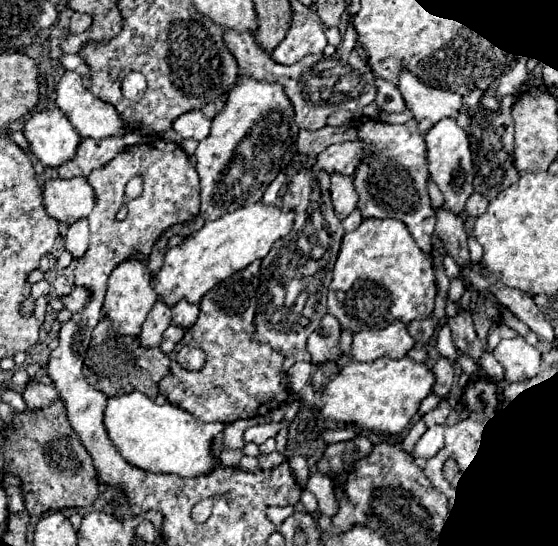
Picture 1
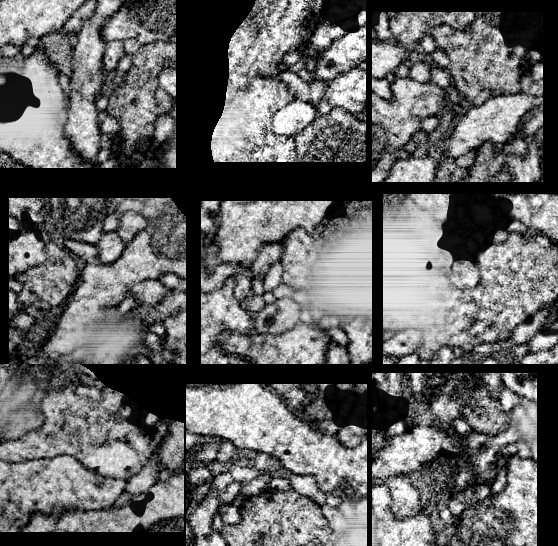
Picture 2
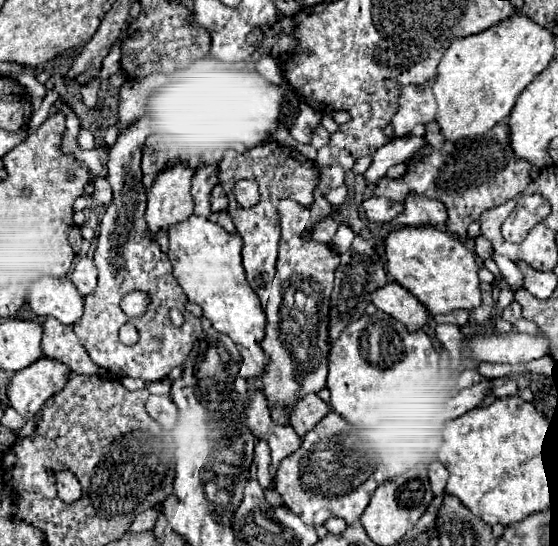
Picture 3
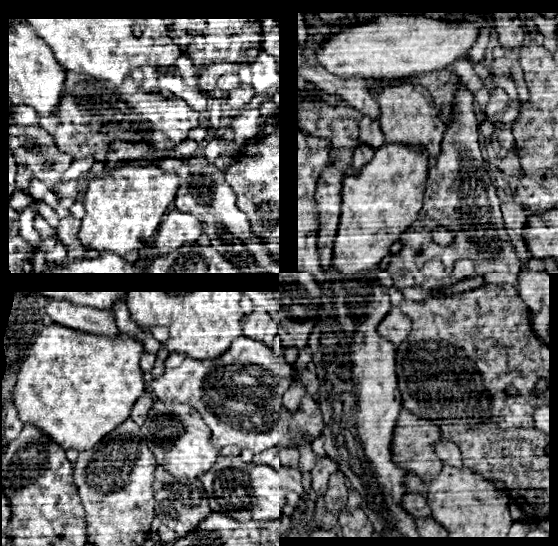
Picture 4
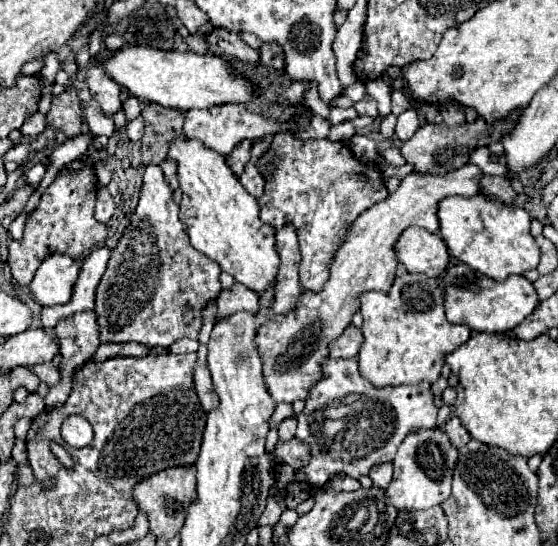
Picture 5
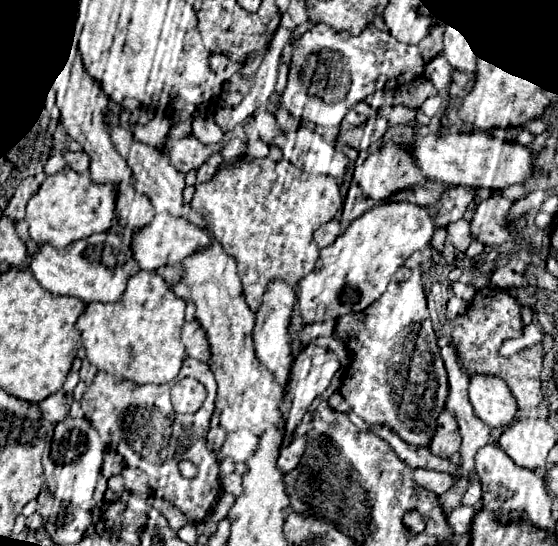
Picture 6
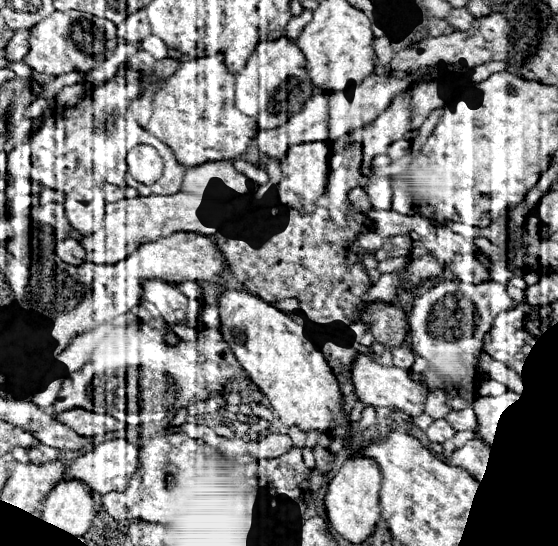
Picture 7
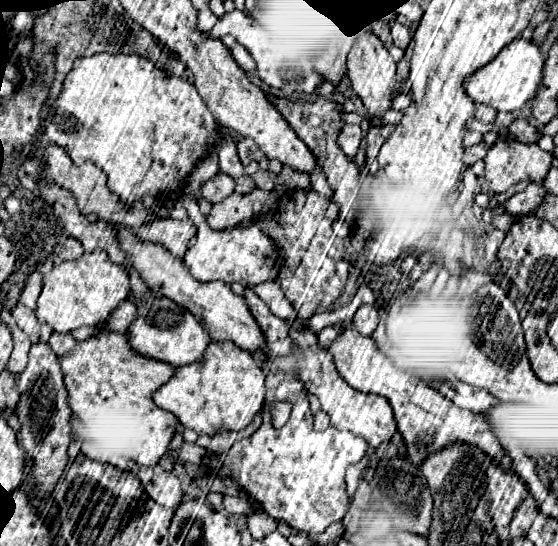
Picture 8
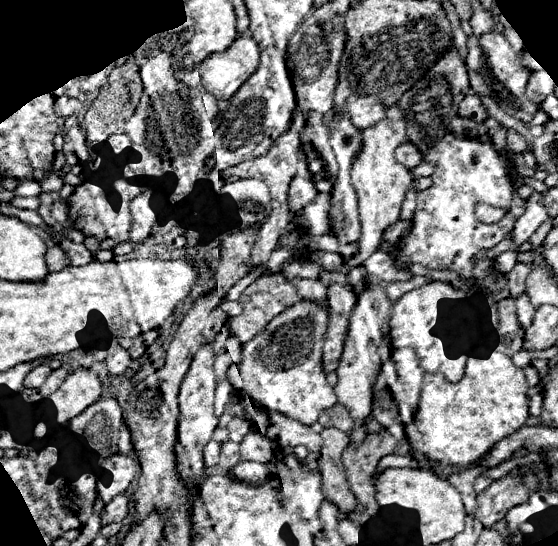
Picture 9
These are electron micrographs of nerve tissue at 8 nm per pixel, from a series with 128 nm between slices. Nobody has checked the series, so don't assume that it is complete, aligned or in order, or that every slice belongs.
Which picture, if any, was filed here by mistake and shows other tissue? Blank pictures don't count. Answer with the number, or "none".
2

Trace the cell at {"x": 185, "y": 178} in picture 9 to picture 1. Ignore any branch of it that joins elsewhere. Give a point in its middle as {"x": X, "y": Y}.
{"x": 14, "y": 234}

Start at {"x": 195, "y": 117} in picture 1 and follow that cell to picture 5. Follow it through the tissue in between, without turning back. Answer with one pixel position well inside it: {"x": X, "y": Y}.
{"x": 202, "y": 382}

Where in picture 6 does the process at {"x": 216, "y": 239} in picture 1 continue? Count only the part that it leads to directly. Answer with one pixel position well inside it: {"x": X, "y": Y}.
{"x": 352, "y": 274}

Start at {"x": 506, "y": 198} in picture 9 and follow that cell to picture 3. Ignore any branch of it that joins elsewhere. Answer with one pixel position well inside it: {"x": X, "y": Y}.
{"x": 334, "y": 471}

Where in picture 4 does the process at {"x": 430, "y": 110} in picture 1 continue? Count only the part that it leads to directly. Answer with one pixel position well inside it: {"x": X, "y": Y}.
{"x": 244, "y": 492}

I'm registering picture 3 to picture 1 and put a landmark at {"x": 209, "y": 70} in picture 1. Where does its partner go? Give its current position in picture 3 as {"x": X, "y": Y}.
{"x": 154, "y": 466}

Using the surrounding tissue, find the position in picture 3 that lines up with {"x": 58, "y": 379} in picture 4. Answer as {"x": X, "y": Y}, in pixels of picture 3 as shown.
{"x": 509, "y": 446}

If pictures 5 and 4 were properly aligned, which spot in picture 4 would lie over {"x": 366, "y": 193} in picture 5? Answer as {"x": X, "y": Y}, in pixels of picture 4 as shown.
{"x": 242, "y": 169}

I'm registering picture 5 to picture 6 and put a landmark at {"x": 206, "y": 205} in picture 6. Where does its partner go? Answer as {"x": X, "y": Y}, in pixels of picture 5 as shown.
{"x": 374, "y": 199}

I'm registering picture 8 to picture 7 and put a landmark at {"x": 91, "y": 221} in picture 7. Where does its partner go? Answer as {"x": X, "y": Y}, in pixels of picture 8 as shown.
{"x": 350, "y": 437}

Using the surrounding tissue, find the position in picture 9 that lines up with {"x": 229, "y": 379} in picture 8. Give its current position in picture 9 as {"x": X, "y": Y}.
{"x": 416, "y": 332}

